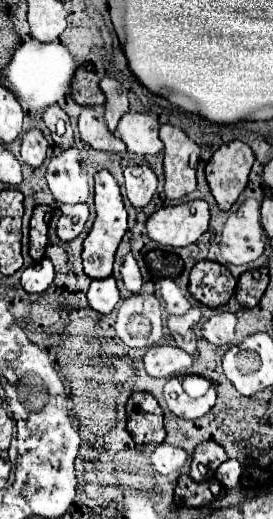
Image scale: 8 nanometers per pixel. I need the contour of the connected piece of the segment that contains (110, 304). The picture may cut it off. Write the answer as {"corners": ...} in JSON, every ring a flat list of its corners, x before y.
{"corners":[[108,276,102,280,92,280,90,290,88,290,88,304,92,310,108,314,114,310,118,300,120,300,120,294,118,294,114,276]]}

